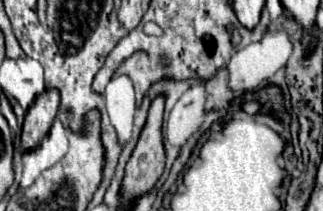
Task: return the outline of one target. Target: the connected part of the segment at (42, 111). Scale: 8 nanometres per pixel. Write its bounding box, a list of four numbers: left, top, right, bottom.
[20,90,60,152]

